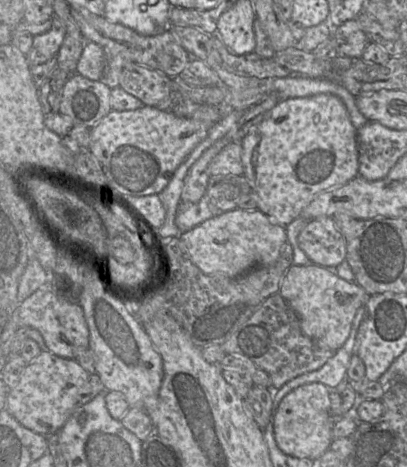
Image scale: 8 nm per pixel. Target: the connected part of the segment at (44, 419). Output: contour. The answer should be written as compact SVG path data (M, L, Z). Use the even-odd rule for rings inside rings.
M41 350L40 354L25 366L18 383L8 389L6 409L27 429L50 436L59 431L74 409L80 406L78 396L89 376L90 373L76 360L59 357L49 350Z

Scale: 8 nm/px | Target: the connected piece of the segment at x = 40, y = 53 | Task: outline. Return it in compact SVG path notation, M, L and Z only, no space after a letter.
M53 16L51 29L34 36L32 48L27 54L27 61L31 66L45 63L56 57L66 36L66 29L62 22Z

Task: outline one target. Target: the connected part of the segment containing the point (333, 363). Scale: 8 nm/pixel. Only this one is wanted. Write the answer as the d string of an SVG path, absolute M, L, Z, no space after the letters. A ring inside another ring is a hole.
M365 305L360 307L354 317L349 337L341 348L335 351L332 356L318 370L302 374L287 383L281 388L274 390L273 395L273 415L277 410L281 400L295 388L312 383L319 382L326 385L330 389L336 389L344 380L347 379L347 369L349 367L351 356L354 354L354 346L356 335L365 315Z

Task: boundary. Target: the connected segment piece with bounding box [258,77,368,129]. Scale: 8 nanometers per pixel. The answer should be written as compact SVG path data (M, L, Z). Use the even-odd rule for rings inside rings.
M275 77L262 79L265 84L260 84L258 87L265 87L267 92L275 93L280 99L283 98L295 98L306 97L321 93L329 93L338 96L345 104L350 120L356 129L362 127L367 123L366 117L359 111L356 106L355 96L352 95L345 87L335 80L329 80L325 78L303 78L303 77Z

